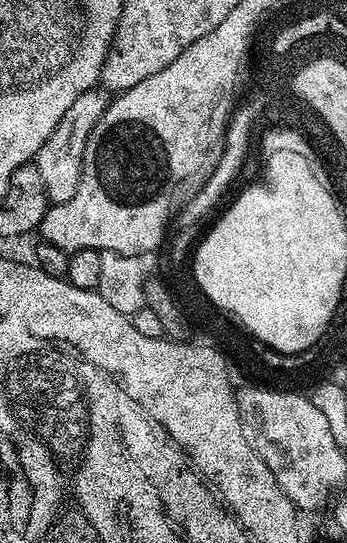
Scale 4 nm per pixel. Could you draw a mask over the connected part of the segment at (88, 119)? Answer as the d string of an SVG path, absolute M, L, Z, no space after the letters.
M105 89L85 90L72 103L72 108L68 108L68 112L64 112L60 124L56 124L56 128L52 132L52 136L48 136L44 148L40 148L36 165L40 172L40 180L44 180L46 197L51 203L72 200L72 195L76 193L82 175L84 144L88 140L96 120L100 120L100 116L106 110L107 105L108 94Z

